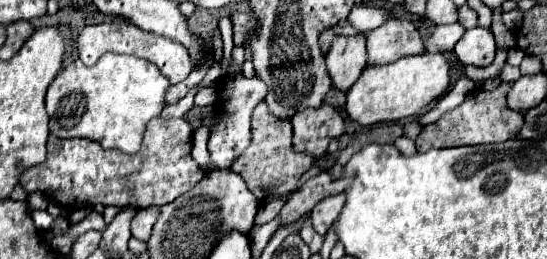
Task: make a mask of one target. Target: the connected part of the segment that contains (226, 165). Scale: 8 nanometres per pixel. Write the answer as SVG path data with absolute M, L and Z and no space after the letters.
M245 75L235 77L233 81L233 97L229 101L219 101L215 111L219 117L217 129L211 133L209 137L209 153L211 153L211 161L207 165L199 165L199 169L203 169L203 173L211 173L215 171L225 171L231 169L235 157L239 157L243 153L243 149L247 149L247 145L251 143L251 113L253 107L257 103L261 103L267 95L267 85L263 81L259 81L259 77L247 79Z

